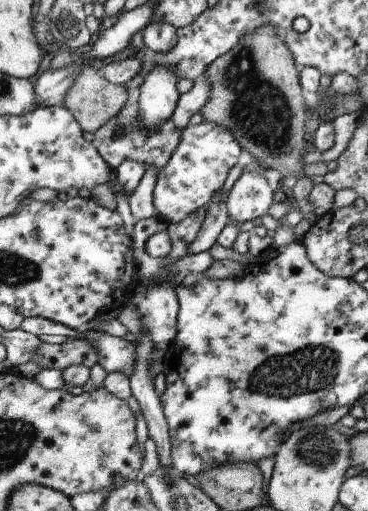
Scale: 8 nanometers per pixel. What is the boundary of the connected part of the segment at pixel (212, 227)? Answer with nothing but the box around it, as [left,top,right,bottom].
[188,191,232,255]

